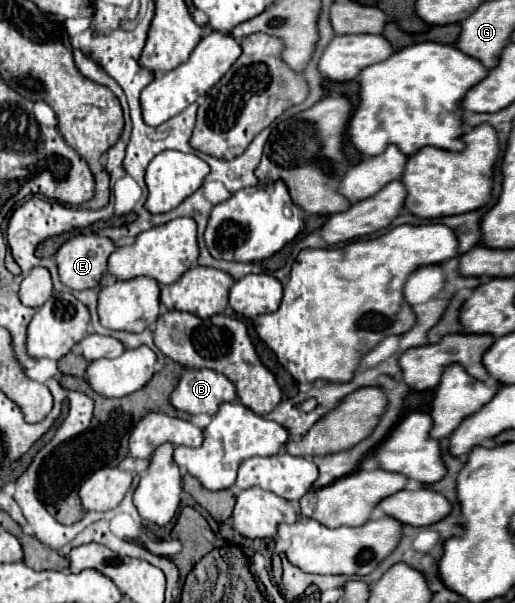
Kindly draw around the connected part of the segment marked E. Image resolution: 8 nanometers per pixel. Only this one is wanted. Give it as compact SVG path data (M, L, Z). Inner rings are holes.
M81 233L57 251L57 267L63 285L75 291L97 287L107 273L109 255L117 245L109 237L95 233Z

